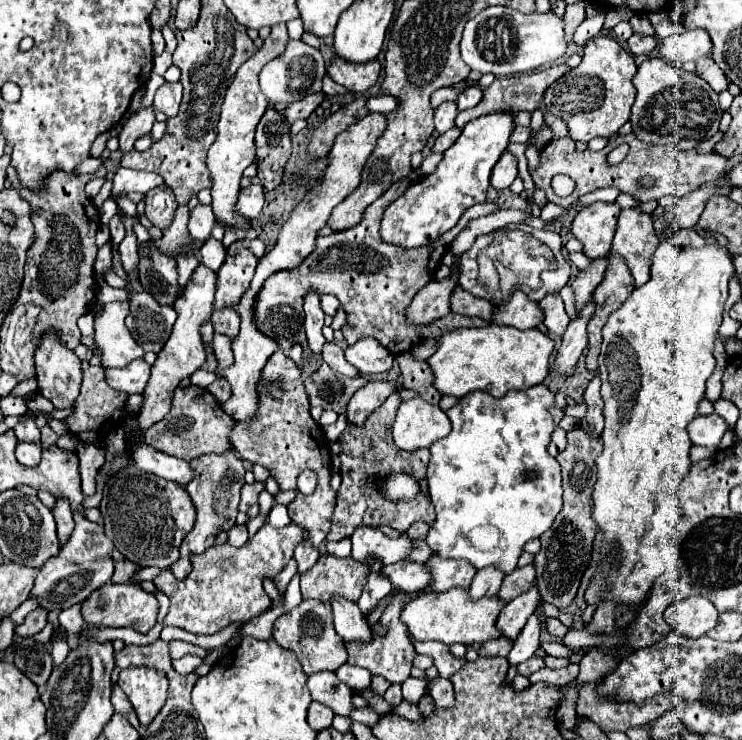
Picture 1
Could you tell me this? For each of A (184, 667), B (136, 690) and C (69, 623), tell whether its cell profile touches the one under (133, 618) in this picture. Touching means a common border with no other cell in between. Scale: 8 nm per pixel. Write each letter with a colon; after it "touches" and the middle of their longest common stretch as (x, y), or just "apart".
A: apart
B: apart
C: touches (82, 614)

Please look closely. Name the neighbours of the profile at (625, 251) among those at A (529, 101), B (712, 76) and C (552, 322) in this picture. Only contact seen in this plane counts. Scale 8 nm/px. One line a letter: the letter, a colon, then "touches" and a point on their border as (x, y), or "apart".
A: apart
B: apart
C: apart

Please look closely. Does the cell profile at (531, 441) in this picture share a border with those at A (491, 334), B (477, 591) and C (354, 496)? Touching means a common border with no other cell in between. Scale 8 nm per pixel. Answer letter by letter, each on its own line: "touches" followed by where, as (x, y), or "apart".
A: touches (490, 394)
B: touches (495, 566)
C: touches (434, 510)

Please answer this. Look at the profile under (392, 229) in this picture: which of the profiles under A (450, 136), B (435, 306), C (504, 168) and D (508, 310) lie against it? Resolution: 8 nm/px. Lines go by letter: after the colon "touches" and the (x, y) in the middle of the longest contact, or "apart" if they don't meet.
A: touches (455, 141)
B: apart
C: touches (492, 168)
D: apart

